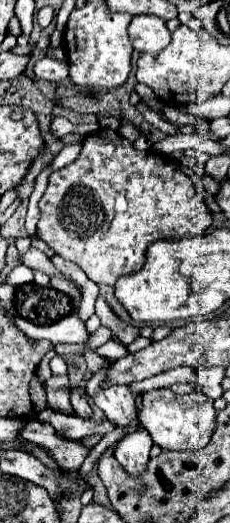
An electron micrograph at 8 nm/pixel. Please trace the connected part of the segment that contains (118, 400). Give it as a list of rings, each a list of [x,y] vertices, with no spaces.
[[[109,365],[99,371],[89,383],[87,383],[87,395],[91,397],[91,401],[103,409],[105,417],[113,423],[115,429],[125,429],[125,435],[137,431],[141,425],[139,421],[135,421],[137,411],[135,411],[135,397],[131,395],[129,387],[125,385],[115,385],[115,387],[107,387],[101,389],[101,381],[105,379]]]

